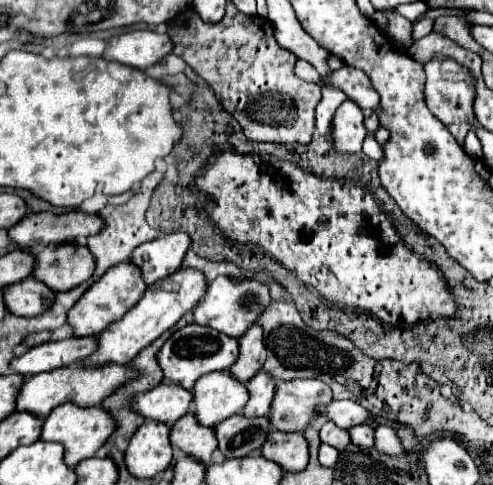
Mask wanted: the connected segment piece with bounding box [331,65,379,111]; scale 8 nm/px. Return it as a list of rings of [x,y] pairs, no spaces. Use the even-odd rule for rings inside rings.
[[[345,65],[339,71],[331,73],[331,83],[339,87],[361,109],[379,111],[379,93],[373,89],[369,77],[363,71]]]

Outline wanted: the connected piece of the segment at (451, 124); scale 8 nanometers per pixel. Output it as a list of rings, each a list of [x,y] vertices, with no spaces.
[[[431,59],[423,65],[427,81],[425,81],[425,103],[429,111],[449,129],[449,133],[455,137],[459,145],[463,145],[467,131],[475,125],[475,113],[473,113],[473,99],[475,99],[475,75],[467,71],[467,67],[457,65],[453,59]]]

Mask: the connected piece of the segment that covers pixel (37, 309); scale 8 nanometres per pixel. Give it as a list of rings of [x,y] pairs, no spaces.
[[[27,277],[19,283],[13,283],[11,287],[5,287],[3,299],[7,303],[7,311],[19,317],[35,317],[47,311],[55,301],[55,293],[51,293],[51,289],[37,289],[39,285],[43,283]]]

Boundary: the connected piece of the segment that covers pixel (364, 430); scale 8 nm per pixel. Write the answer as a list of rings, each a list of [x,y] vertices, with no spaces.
[[[361,425],[361,427],[351,427],[349,429],[351,443],[359,447],[373,447],[373,427]]]

